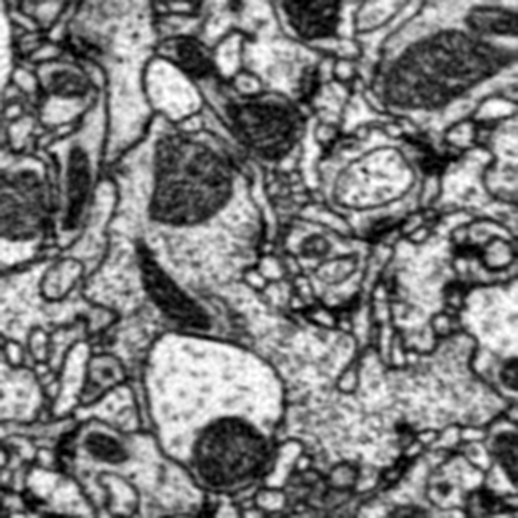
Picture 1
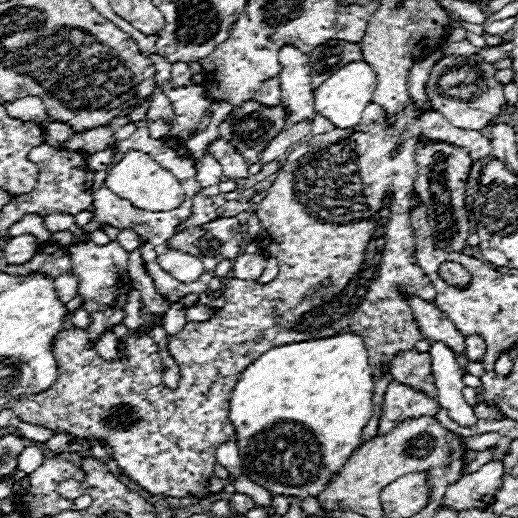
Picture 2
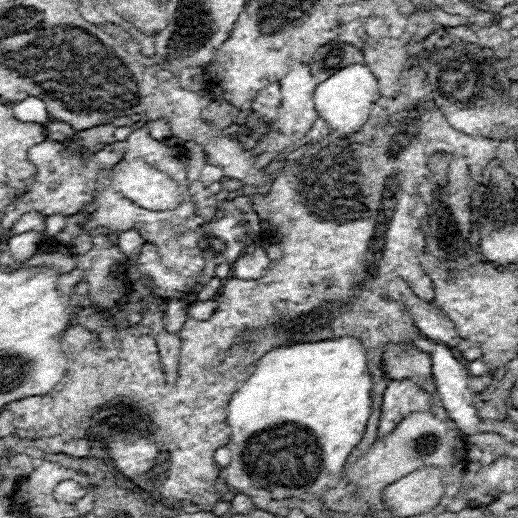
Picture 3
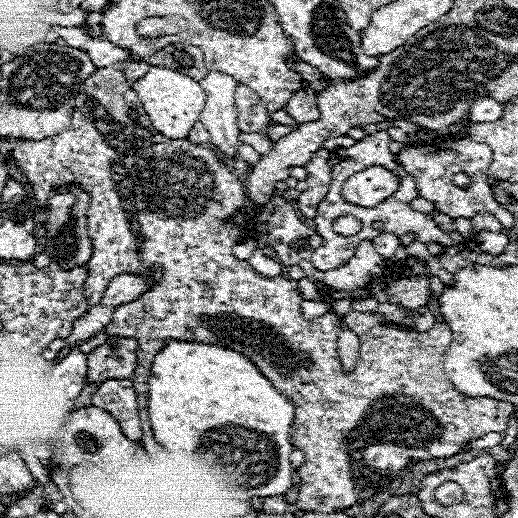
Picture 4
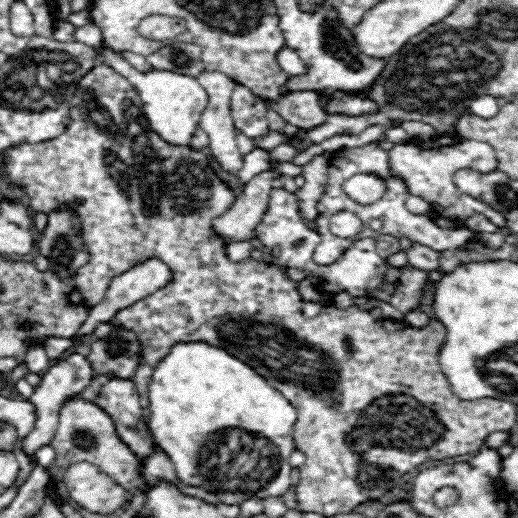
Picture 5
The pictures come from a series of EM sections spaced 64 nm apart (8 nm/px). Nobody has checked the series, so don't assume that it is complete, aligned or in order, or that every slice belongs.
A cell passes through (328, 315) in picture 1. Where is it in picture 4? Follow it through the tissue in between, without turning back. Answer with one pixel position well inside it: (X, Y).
(311, 309)

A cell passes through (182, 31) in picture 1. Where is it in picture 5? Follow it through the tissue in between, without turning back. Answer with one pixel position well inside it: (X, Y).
(228, 12)

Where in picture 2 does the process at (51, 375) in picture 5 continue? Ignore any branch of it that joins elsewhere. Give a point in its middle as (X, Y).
(447, 375)

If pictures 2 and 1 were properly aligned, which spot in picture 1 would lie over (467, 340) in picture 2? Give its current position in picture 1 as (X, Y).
(50, 340)

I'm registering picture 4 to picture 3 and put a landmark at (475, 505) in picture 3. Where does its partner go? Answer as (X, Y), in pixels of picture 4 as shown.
(42, 505)

